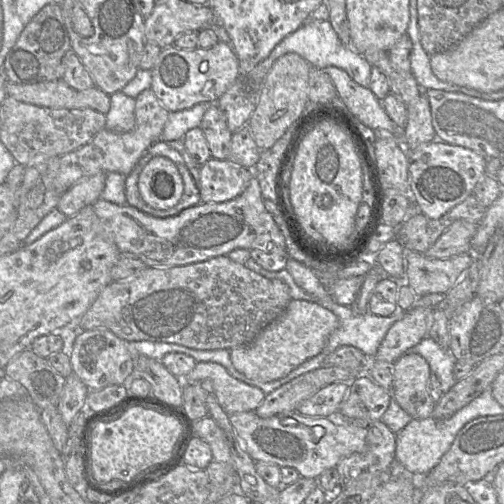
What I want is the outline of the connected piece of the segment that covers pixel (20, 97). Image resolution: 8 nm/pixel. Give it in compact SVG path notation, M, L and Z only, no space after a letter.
M62 79L34 84L7 81L6 93L15 100L47 108L90 108L105 115L110 110L110 95L97 87L76 90Z

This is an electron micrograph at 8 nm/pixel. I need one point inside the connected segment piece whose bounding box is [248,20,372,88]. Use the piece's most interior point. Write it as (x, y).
(316, 41)

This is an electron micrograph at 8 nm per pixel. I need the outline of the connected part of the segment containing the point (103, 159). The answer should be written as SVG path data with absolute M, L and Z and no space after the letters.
M145 89L135 98L135 127L128 132L115 132L101 129L86 145L59 157L59 168L53 179L52 189L63 194L73 184L84 177L100 172L118 172L128 176L141 153L152 143L161 140L161 134L169 116L154 92Z

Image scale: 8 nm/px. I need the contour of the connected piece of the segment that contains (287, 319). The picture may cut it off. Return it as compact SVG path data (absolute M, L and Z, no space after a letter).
M291 299L284 312L269 323L251 343L231 348L230 359L235 369L249 379L259 382L279 380L306 360L318 355L338 325L338 317L320 304Z

